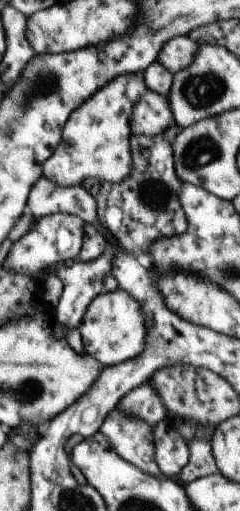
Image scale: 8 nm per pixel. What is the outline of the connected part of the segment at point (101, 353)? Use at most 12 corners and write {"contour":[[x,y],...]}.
{"contour":[[117,288],[78,326],[86,353],[112,367],[145,350],[141,304]]}

